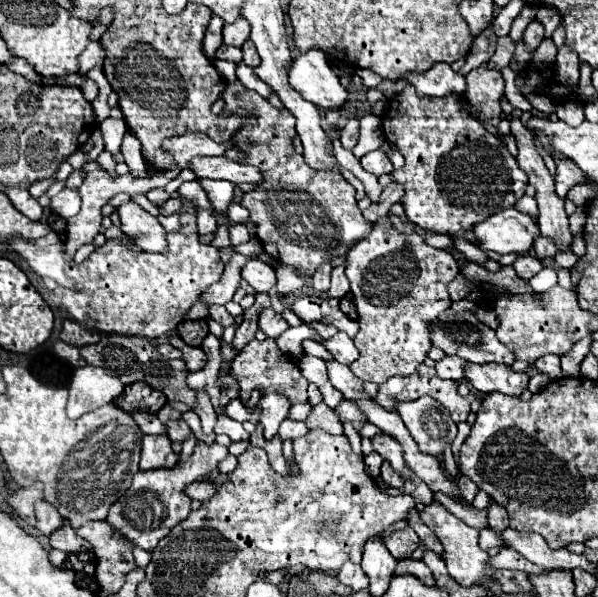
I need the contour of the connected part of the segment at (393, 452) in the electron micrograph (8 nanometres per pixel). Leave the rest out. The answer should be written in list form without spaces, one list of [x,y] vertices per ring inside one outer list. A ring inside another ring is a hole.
[[[376,434],[370,438],[372,440],[372,448],[374,452],[378,452],[384,460],[388,460],[392,464],[392,468],[402,474],[402,478],[414,478],[414,474],[410,474],[410,470],[406,470],[404,462],[402,462],[402,448],[398,446],[398,442],[394,442],[394,438],[390,438],[388,434]]]

